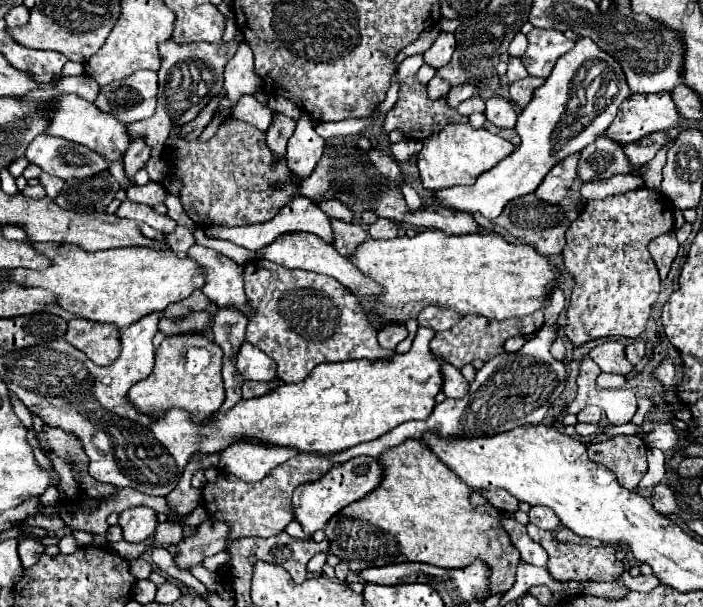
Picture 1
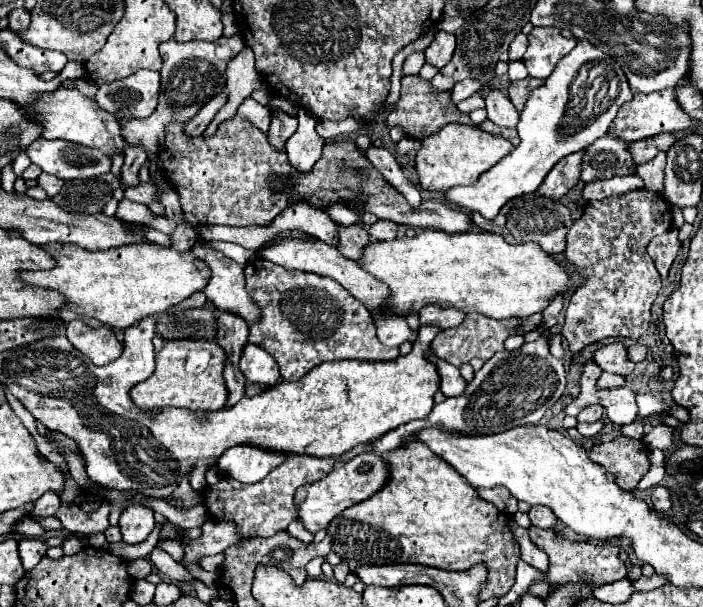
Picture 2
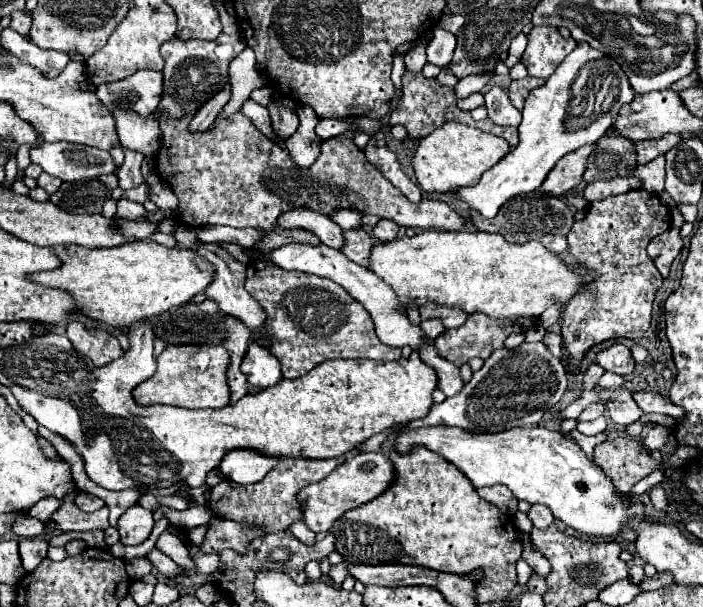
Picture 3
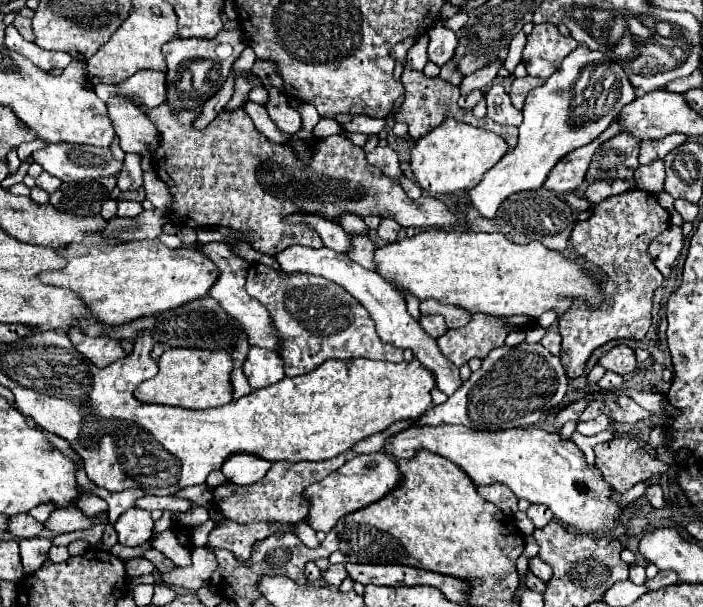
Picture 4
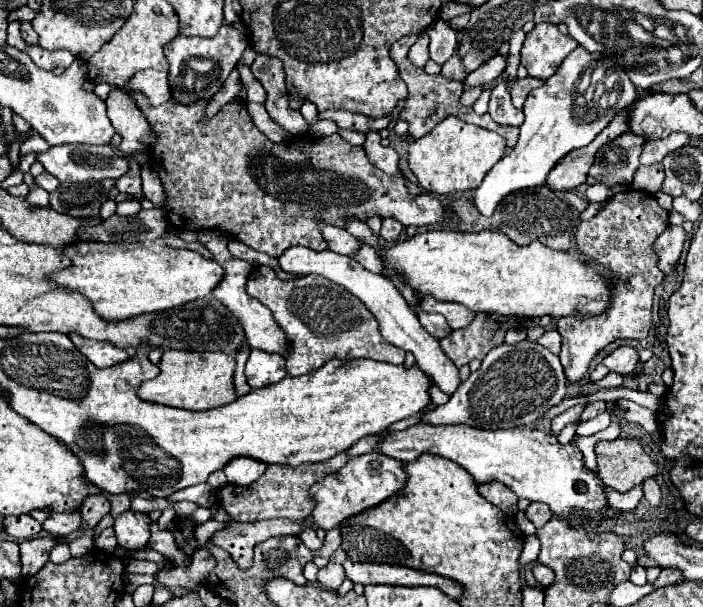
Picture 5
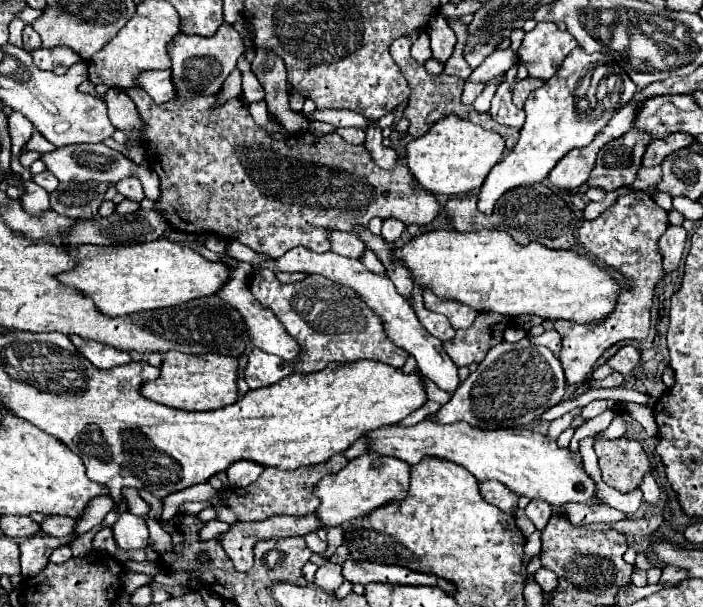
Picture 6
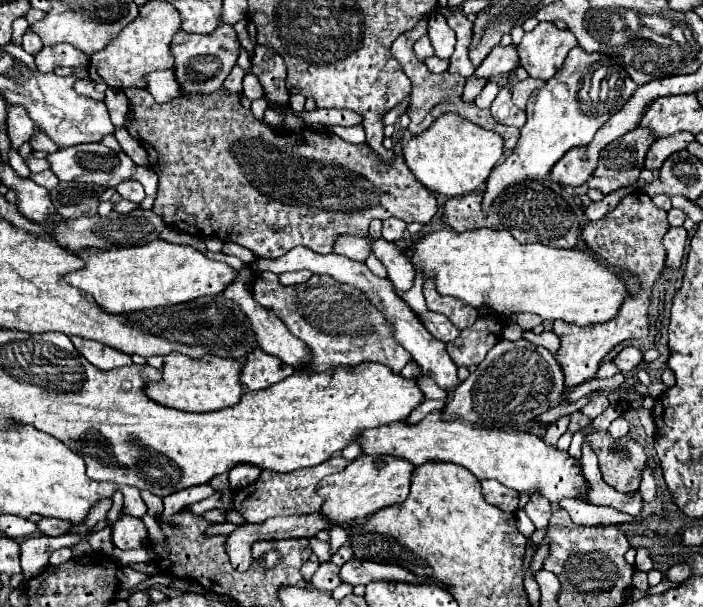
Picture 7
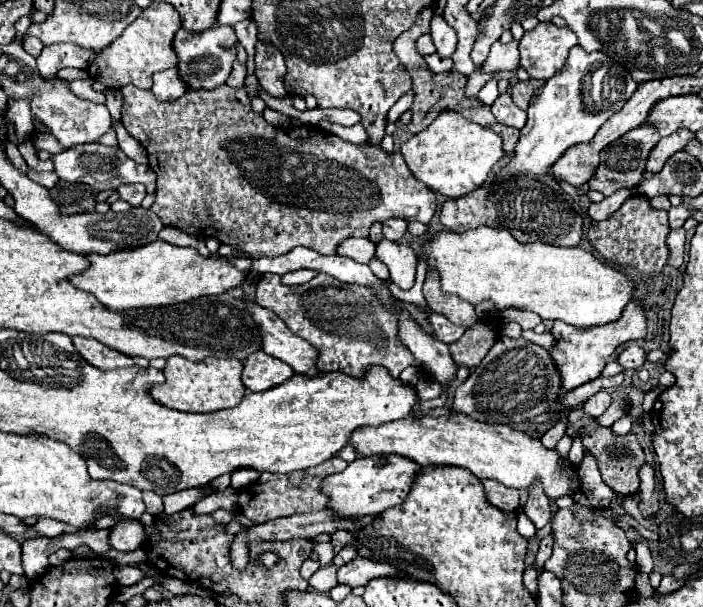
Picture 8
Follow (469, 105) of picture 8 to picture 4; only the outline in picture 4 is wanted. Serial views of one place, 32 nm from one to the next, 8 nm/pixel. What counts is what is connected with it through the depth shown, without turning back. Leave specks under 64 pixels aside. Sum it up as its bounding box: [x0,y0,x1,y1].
[392,38,518,148]

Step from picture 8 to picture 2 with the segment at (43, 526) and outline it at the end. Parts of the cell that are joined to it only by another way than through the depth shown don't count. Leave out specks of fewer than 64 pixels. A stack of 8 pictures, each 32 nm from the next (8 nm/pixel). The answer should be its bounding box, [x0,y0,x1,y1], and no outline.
[56,502,110,532]

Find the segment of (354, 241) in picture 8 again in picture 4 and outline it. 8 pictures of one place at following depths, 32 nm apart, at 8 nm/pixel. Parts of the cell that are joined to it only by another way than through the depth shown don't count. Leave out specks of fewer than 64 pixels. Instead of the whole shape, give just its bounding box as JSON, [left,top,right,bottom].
[288,214,348,252]

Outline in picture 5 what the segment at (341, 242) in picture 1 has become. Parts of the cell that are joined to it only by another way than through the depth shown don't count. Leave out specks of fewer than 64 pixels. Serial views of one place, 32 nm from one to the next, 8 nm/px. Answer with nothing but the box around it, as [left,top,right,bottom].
[354,244,382,274]

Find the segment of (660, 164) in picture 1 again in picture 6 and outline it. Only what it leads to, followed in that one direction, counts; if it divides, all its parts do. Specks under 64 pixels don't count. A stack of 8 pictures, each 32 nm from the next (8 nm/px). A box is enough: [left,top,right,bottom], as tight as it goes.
[632,166,662,190]

